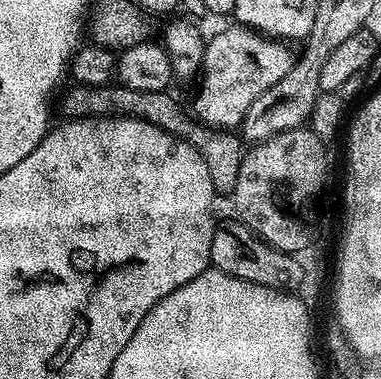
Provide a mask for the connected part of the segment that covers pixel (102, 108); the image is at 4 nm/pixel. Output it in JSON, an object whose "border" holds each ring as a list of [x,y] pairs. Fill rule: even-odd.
{"border":[[[75,83],[72,86],[72,89],[65,90],[59,97],[60,118],[100,117],[126,111],[136,118],[160,125],[167,133],[174,134],[180,141],[189,142],[201,155],[201,159],[205,159],[205,163],[209,163],[212,167],[219,167],[219,165],[237,167],[243,161],[245,141],[238,132],[229,129],[216,129],[213,125],[204,125],[198,116],[190,117],[183,110],[182,103],[171,94],[171,91],[133,91],[133,87],[125,87],[118,83],[106,85]]]}

